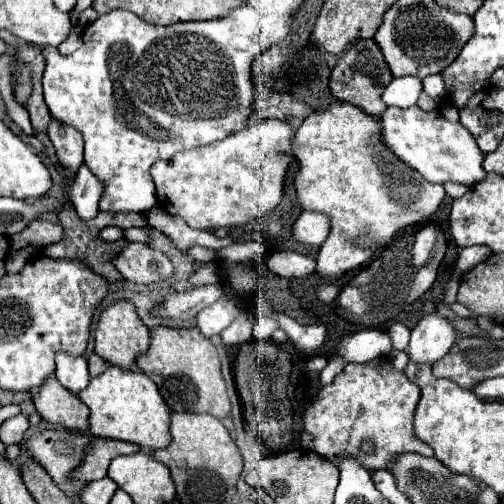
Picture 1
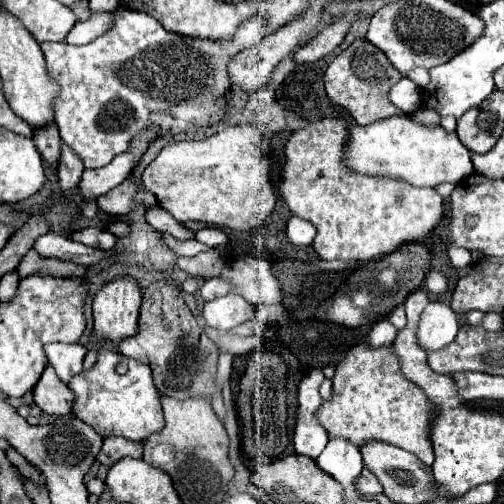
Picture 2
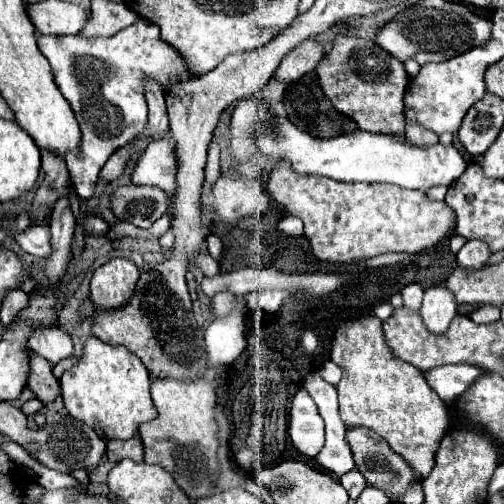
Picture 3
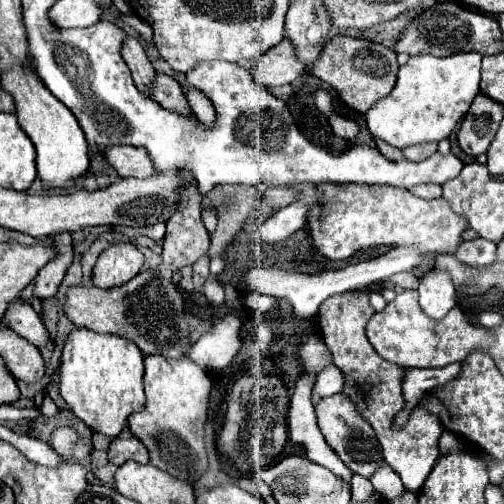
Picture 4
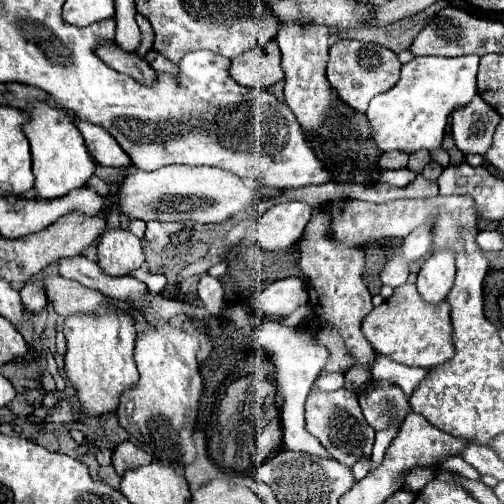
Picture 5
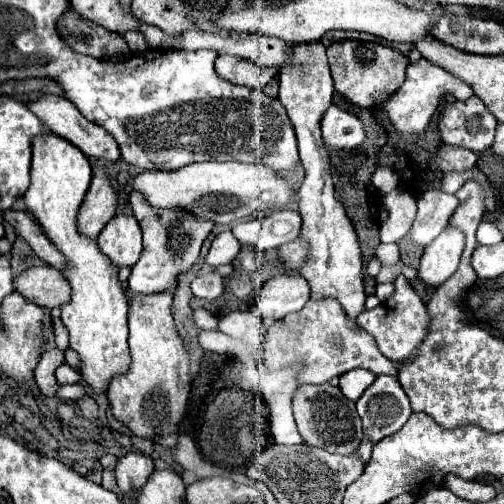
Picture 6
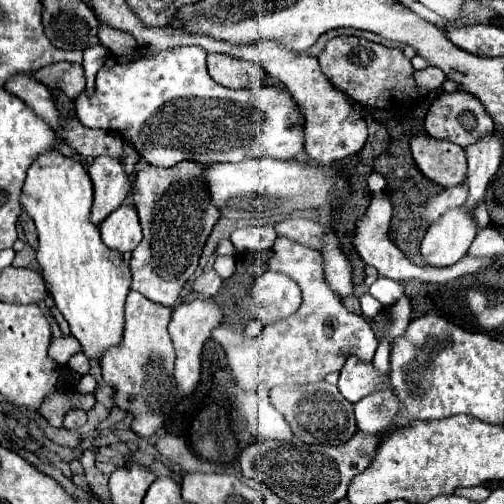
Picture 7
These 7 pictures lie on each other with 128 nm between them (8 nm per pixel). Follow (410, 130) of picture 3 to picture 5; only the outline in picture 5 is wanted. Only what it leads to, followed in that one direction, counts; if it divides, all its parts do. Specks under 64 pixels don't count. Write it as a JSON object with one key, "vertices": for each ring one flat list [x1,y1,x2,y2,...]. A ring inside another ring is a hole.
{"vertices":[[418,150,414,154,410,154,410,162,408,168,414,172,422,172,422,168,430,162,430,152,428,150]]}

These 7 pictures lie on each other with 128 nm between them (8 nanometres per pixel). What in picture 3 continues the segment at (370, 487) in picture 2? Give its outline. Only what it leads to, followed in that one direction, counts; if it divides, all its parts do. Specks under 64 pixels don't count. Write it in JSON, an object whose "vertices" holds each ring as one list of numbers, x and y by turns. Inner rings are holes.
{"vertices":[[358,470,346,472,346,474,340,476,338,480,340,480,340,484,346,488,346,492,348,492,348,496,350,496,352,500,356,500,358,494,360,494,360,492,364,490,364,486,366,486,366,480,364,480,364,476,362,476]]}

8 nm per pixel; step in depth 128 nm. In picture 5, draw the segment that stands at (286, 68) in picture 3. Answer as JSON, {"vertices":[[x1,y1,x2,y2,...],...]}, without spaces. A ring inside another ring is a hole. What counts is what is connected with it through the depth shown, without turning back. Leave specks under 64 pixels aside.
{"vertices":[[272,40,264,48,248,50,236,56,236,60,230,60,230,76,240,86,250,88,268,88,284,80,278,44]]}

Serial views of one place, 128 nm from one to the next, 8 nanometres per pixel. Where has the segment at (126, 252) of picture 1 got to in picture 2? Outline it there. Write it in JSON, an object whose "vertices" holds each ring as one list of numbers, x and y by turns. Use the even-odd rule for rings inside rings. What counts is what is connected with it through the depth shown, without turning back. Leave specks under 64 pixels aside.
{"vertices":[[46,232,44,236,38,236,34,242,34,250,40,252,40,256,52,256,52,258,60,258,60,260,72,260,76,264,96,264,98,260,106,258,110,252,98,250,98,248,90,248,84,246,80,242,68,240,58,232]]}

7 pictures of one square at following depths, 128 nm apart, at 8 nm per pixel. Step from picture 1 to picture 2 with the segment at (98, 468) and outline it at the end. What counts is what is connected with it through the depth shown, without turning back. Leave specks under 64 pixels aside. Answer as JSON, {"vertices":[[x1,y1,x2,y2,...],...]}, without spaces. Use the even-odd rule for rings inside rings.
{"vertices":[[106,438,98,454,98,462,112,466,114,462,118,462,124,456,142,458,142,442,132,442,126,438]]}

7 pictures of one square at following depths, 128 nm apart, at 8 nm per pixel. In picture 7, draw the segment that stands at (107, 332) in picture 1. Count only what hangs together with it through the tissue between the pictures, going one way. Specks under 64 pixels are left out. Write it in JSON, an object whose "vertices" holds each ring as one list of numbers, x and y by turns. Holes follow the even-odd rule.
{"vertices":[[122,204,100,224,102,240,108,248,118,252,132,252,142,240,142,228,138,222,136,208,132,204]]}

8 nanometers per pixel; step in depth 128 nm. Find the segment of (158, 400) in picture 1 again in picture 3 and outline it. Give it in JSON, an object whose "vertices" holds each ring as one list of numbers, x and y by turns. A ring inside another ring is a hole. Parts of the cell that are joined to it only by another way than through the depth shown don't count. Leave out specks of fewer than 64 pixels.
{"vertices":[[90,336,84,342,82,356,78,364,66,370,60,378,62,400,72,418,94,428,100,438,132,438,142,422,148,422,156,416,152,398,150,398,150,372,140,362,140,358,124,346,112,346,100,338]]}

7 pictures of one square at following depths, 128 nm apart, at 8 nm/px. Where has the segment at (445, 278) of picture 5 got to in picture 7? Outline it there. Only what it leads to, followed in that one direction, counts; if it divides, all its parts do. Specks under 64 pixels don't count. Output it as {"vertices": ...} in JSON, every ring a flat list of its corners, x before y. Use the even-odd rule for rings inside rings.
{"vertices":[[450,208,428,226,420,252,430,266,456,264,470,248,478,224,474,216,464,216,464,208]]}

